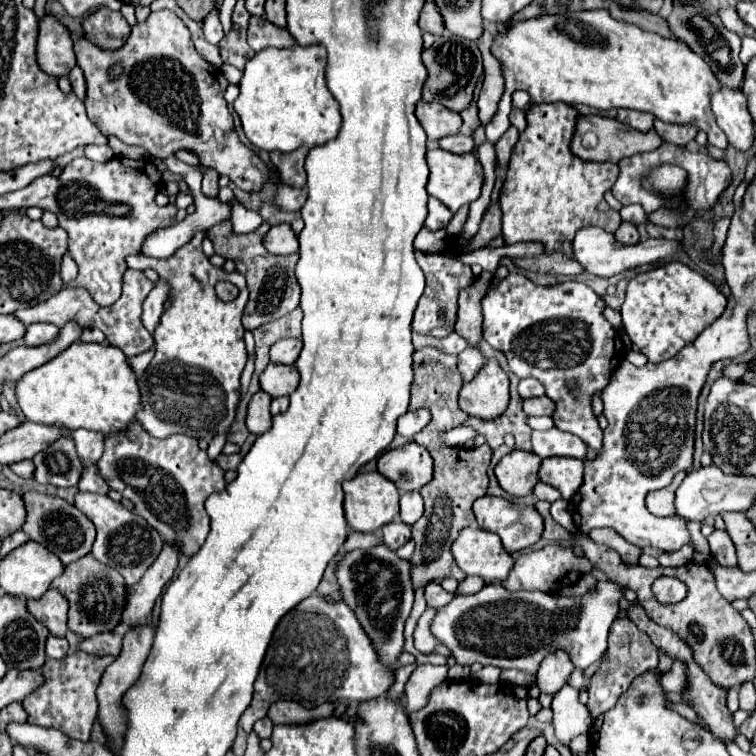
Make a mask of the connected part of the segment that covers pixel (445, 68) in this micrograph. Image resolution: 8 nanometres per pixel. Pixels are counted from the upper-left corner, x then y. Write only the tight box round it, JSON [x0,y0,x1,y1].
[422,37,484,111]

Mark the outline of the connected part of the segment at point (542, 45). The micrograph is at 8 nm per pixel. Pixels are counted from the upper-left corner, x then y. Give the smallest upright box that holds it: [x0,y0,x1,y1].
[485,9,728,149]

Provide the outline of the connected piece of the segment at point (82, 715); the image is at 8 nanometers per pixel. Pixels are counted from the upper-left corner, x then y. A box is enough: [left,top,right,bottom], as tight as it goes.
[22,651,114,741]

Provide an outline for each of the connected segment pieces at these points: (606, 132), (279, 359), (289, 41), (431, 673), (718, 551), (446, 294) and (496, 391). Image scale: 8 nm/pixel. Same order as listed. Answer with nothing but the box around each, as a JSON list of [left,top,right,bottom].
[[570,115,660,163],[270,339,302,365],[248,17,296,53],[406,665,448,719],[708,529,738,567],[412,247,474,335],[460,359,508,419]]

